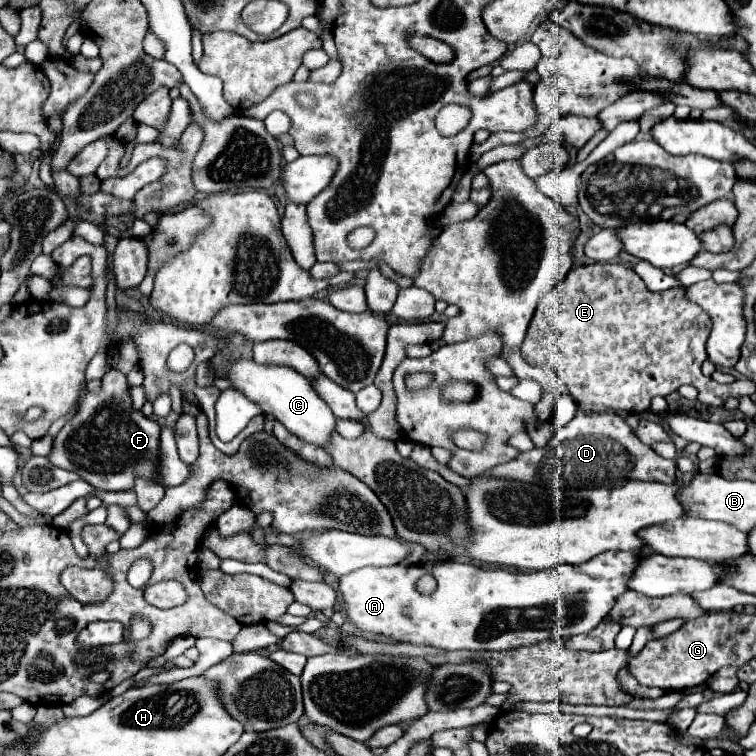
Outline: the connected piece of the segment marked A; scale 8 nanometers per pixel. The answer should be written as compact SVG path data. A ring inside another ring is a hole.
M608 551L590 559L582 565L560 565L548 571L536 573L510 573L506 569L482 569L472 563L458 563L458 561L444 561L430 565L390 565L390 567L362 567L358 571L348 573L338 583L338 595L344 605L344 613L348 621L366 633L376 633L384 637L392 637L400 643L414 643L414 645L430 645L446 651L466 649L466 651L508 651L524 645L534 645L546 639L568 639L580 633L588 633L598 627L612 607L616 605L618 597L628 591L628 581L640 561L644 559L642 553L636 551ZM434 571L434 579L438 587L430 595L422 595L414 589L416 581L426 573ZM408 601L408 619L402 619L402 605Z

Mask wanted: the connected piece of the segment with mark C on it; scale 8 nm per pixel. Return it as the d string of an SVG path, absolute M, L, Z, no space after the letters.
M244 359L232 365L228 379L234 383L234 389L242 391L244 395L248 395L248 399L258 403L262 413L274 415L298 439L318 445L322 449L330 445L332 433L336 431L336 417L332 415L324 399L314 391L312 381L304 379L304 375L288 367L280 367L280 365L264 367L254 363L252 359Z

